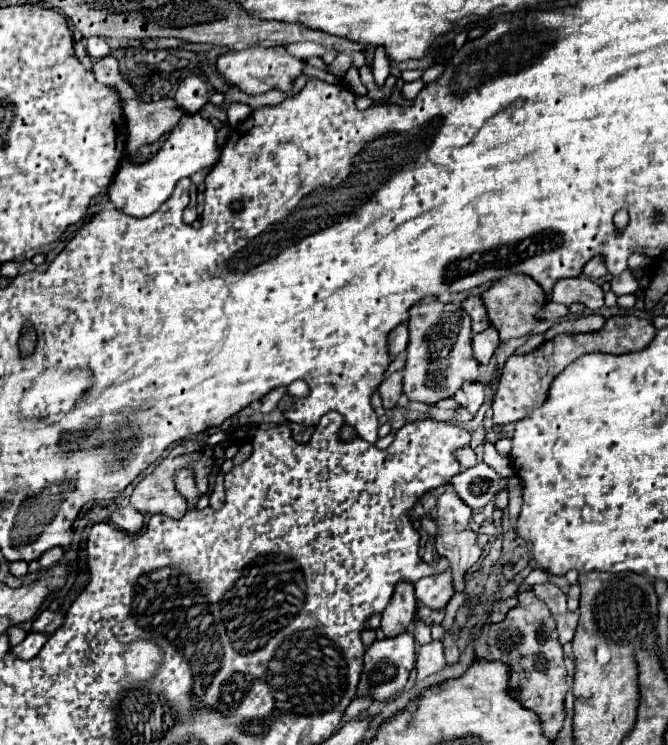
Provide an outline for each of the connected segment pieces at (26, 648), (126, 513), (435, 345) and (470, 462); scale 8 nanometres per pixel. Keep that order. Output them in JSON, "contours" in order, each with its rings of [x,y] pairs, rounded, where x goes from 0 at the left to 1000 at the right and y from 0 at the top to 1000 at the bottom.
{"contours":[[[[42,850],[39,858],[30,866],[24,866],[24,868],[15,871],[15,877],[24,879],[27,885],[48,885],[63,871],[63,866],[66,866],[69,858],[72,855],[63,852],[63,850]]],[[[195,678],[192,681],[177,681],[165,689],[165,702],[183,713],[192,715],[207,715],[216,707],[216,691],[201,686]]],[[[644,404],[644,407],[626,407],[620,412],[614,412],[611,417],[611,479],[608,479],[608,493],[605,493],[605,528],[611,530],[611,536],[629,538],[629,541],[653,541],[662,533],[674,533],[680,530],[683,522],[689,522],[692,511],[716,511],[716,490],[707,479],[707,468],[704,468],[704,458],[707,458],[707,447],[704,447],[704,426],[680,407],[659,407],[659,404]]],[[[692,600],[689,605],[683,605],[683,613],[689,616],[689,624],[692,624],[695,630],[701,630],[701,627],[710,627],[710,624],[716,621],[716,616],[713,616],[713,608],[710,608],[704,600]]]]}

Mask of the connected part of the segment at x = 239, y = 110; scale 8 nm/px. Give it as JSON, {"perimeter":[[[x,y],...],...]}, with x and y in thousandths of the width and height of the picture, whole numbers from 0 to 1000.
{"perimeter":[[[347,138],[347,141],[341,144],[341,162],[344,162],[347,170],[353,170],[353,168],[359,168],[362,162],[368,162],[368,160],[374,157],[374,152],[377,152],[377,144],[362,141],[362,138]]]}

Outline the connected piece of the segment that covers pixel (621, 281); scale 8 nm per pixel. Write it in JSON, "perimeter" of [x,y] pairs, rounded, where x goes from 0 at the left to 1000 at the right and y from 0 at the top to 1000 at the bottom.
{"perimeter":[[[937,361],[934,366],[916,372],[913,383],[916,383],[916,391],[922,393],[922,399],[928,399],[928,396],[943,396],[943,393],[949,396],[949,393],[958,388],[958,380],[955,380],[955,374],[949,374],[949,369],[946,369],[943,361]]]}

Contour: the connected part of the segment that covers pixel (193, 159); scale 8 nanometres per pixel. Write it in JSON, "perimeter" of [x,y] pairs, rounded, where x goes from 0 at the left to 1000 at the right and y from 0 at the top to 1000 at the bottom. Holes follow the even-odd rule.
{"perimeter":[[[272,154],[263,173],[254,179],[254,184],[240,197],[237,208],[225,213],[222,219],[204,221],[195,216],[186,216],[162,251],[163,268],[171,278],[189,289],[198,291],[219,291],[231,286],[260,256],[260,248],[272,238],[284,238],[299,227],[317,224],[329,211],[329,195],[323,189],[323,173],[314,162],[293,154]],[[296,165],[296,168],[293,168]]]}

